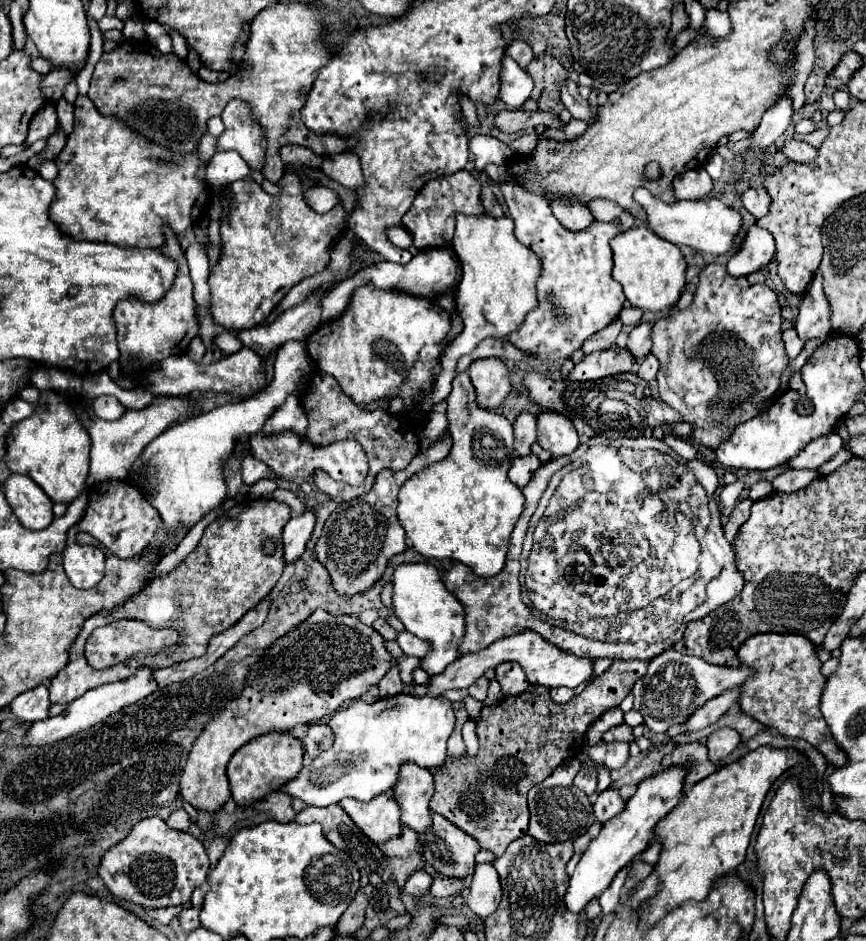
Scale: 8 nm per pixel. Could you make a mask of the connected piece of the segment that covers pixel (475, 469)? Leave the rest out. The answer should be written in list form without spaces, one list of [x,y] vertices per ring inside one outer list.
[[[462,371],[452,381],[452,393],[448,395],[448,431],[452,435],[452,449],[446,459],[426,467],[412,475],[398,493],[398,521],[410,539],[416,553],[426,559],[452,559],[468,565],[480,577],[498,575],[504,569],[506,553],[510,547],[510,533],[524,507],[522,491],[508,481],[508,467],[516,457],[512,423],[498,413],[480,409],[476,403],[476,389],[470,381],[468,371]]]

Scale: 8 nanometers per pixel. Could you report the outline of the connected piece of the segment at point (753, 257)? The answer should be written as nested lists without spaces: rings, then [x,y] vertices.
[[[752,227],[740,247],[740,251],[728,261],[726,269],[734,277],[746,277],[758,269],[766,269],[774,257],[774,239],[768,231]]]

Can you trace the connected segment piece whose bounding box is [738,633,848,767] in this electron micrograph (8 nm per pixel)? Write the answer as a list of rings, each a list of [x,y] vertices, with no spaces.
[[[764,633],[754,635],[740,647],[740,659],[744,665],[752,665],[756,675],[740,687],[742,699],[740,707],[756,721],[778,729],[784,737],[798,737],[814,745],[832,765],[844,767],[848,763],[848,755],[834,741],[828,723],[820,713],[820,697],[826,685],[826,677],[822,675],[822,661],[818,659],[816,645],[810,643],[804,635],[776,635]]]

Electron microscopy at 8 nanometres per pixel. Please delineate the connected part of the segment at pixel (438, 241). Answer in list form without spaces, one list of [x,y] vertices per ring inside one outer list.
[[[462,169],[456,171],[448,177],[438,177],[428,181],[416,195],[412,207],[402,219],[402,225],[410,231],[414,237],[414,247],[418,251],[424,249],[440,249],[440,247],[450,247],[454,231],[456,231],[456,215],[484,215],[484,205],[480,199],[480,183],[478,179],[472,177],[470,171]]]

